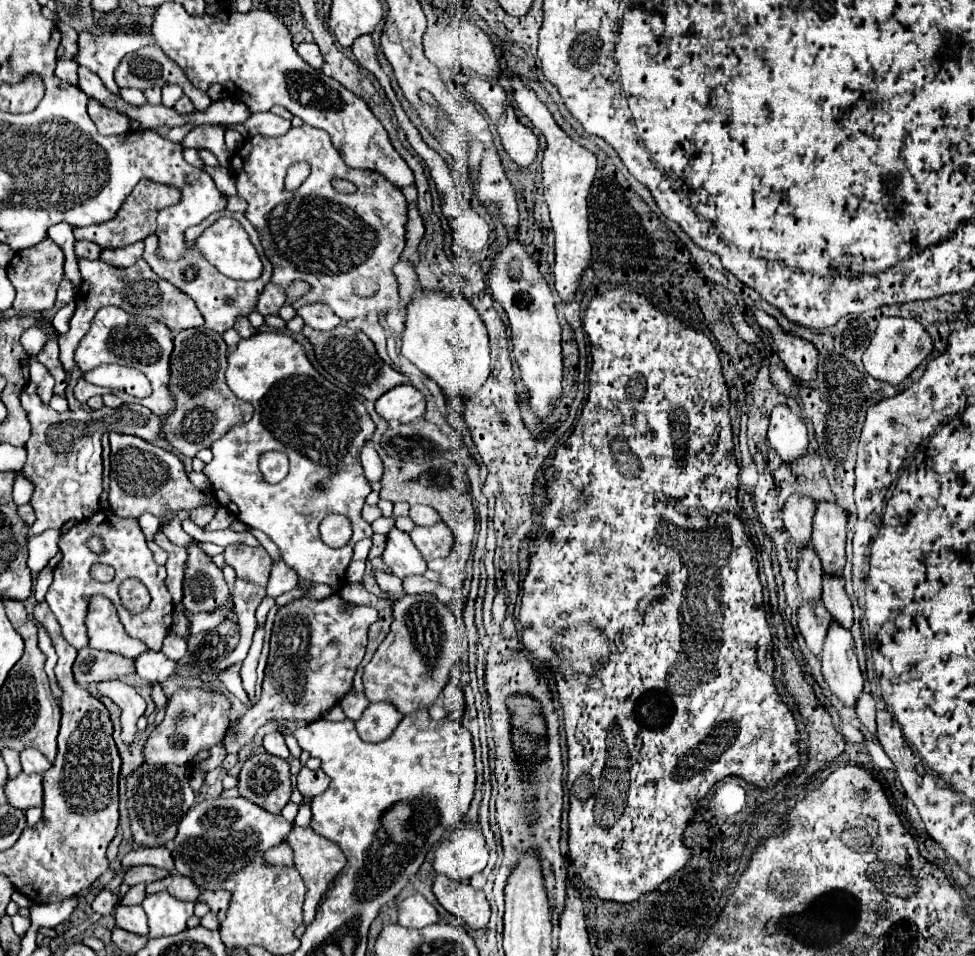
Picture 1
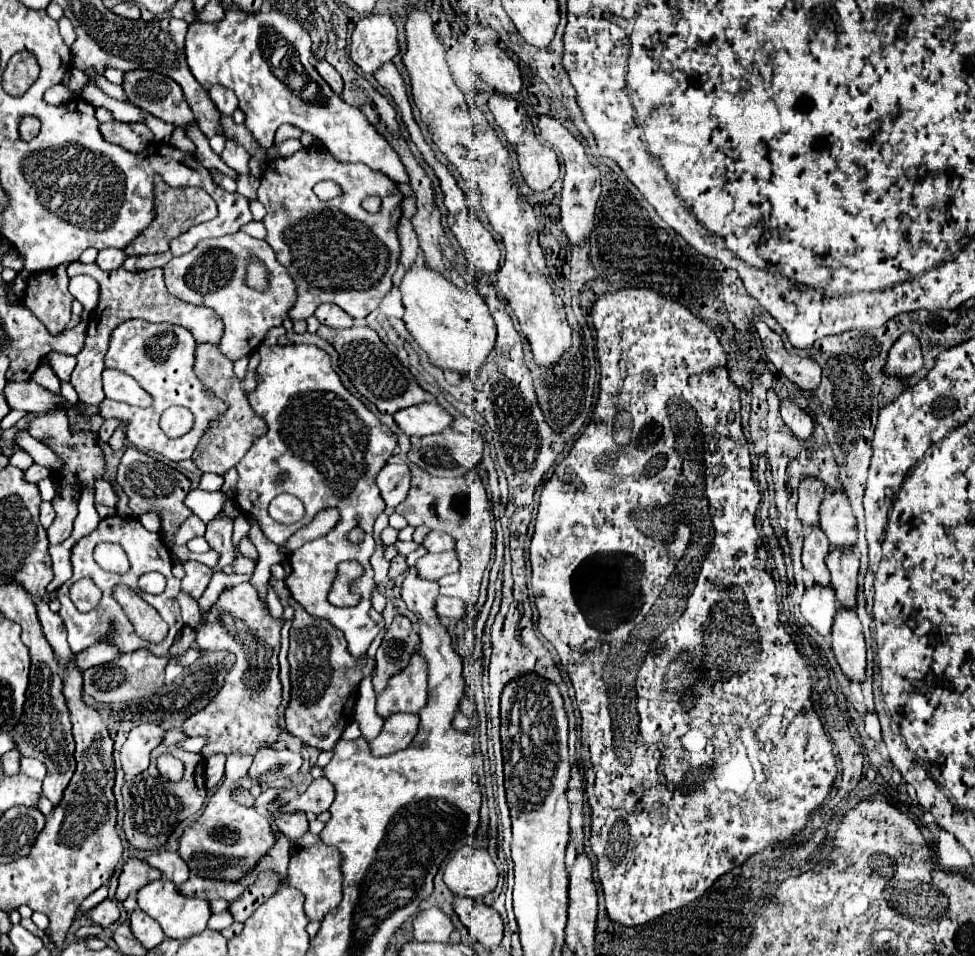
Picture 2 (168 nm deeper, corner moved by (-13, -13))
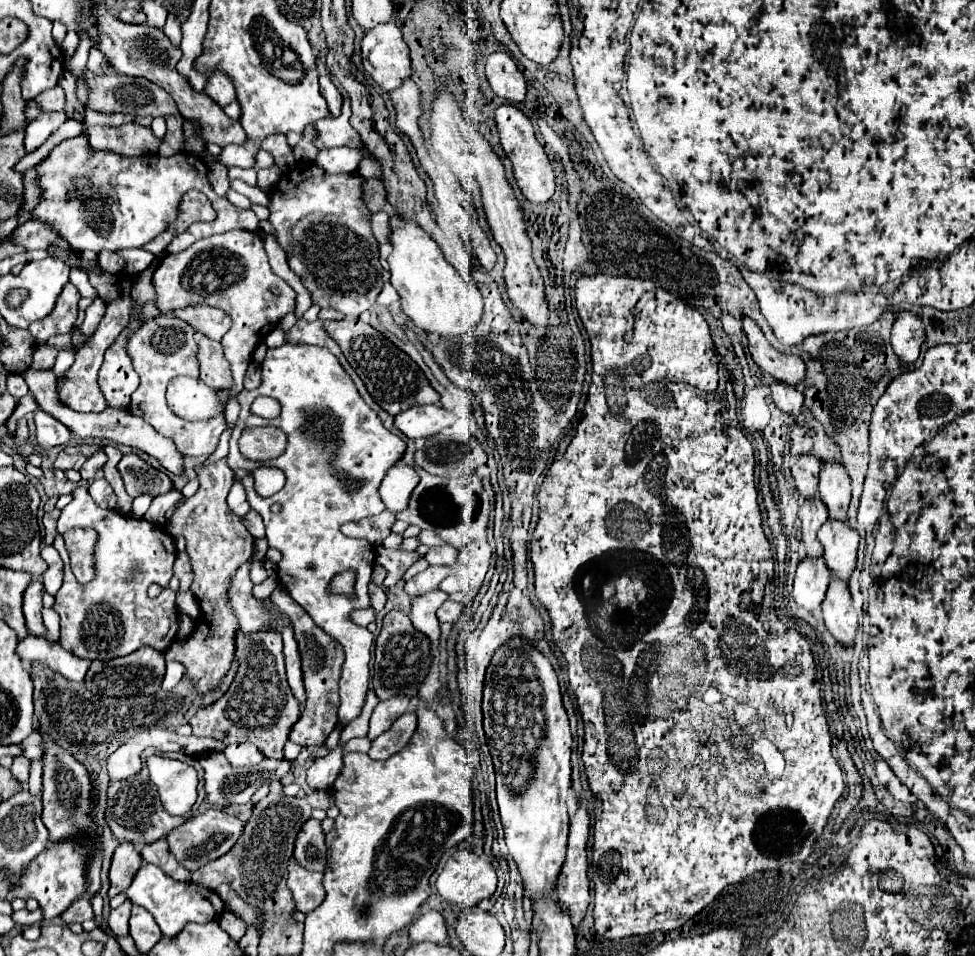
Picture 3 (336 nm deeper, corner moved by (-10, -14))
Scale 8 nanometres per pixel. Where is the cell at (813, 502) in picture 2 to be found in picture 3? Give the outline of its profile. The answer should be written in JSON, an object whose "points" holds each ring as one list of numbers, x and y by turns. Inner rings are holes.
{"points":[[800,454,796,464,792,466,792,476,796,480,796,488,804,498,816,496,820,466,822,466,822,460,812,454]]}

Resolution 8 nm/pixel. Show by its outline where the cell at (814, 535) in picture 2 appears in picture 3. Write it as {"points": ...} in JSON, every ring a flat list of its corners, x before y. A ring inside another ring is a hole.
{"points":[[818,496,802,500,798,516,802,520,802,542,806,546,806,554,822,554,822,544,816,538,816,530,828,518,828,510,824,502]]}

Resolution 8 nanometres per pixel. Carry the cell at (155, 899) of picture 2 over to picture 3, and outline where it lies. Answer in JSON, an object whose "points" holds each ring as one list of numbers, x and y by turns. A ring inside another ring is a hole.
{"points":[[142,862,140,870,134,876,134,882,128,886,126,896,132,904,142,904,156,920,164,936,176,936,186,922,214,922,224,912,224,902,214,890,208,890,194,882,180,882,170,878,158,866]]}

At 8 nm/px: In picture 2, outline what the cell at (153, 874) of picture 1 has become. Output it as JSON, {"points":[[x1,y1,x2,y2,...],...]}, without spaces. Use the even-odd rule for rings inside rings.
{"points":[[129,859,123,865,123,873,119,877,119,887,117,887,117,901,125,901,129,895,135,895,141,887,149,885,149,881,159,881,161,871,151,869,145,861,139,859]]}

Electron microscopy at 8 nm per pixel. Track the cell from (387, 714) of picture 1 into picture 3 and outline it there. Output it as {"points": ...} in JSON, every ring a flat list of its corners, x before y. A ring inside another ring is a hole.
{"points":[[402,714,384,734,380,734,368,752,372,760,388,760,392,754,400,752,416,732,416,714]]}

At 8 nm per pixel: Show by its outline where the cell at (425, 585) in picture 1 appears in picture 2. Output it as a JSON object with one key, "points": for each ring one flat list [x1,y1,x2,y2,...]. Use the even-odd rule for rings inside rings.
{"points":[[439,595,437,601,435,601,435,611,437,611,437,615,461,619,463,613,465,613,465,607,463,607,463,601,457,599,457,597,443,597,443,595]]}

